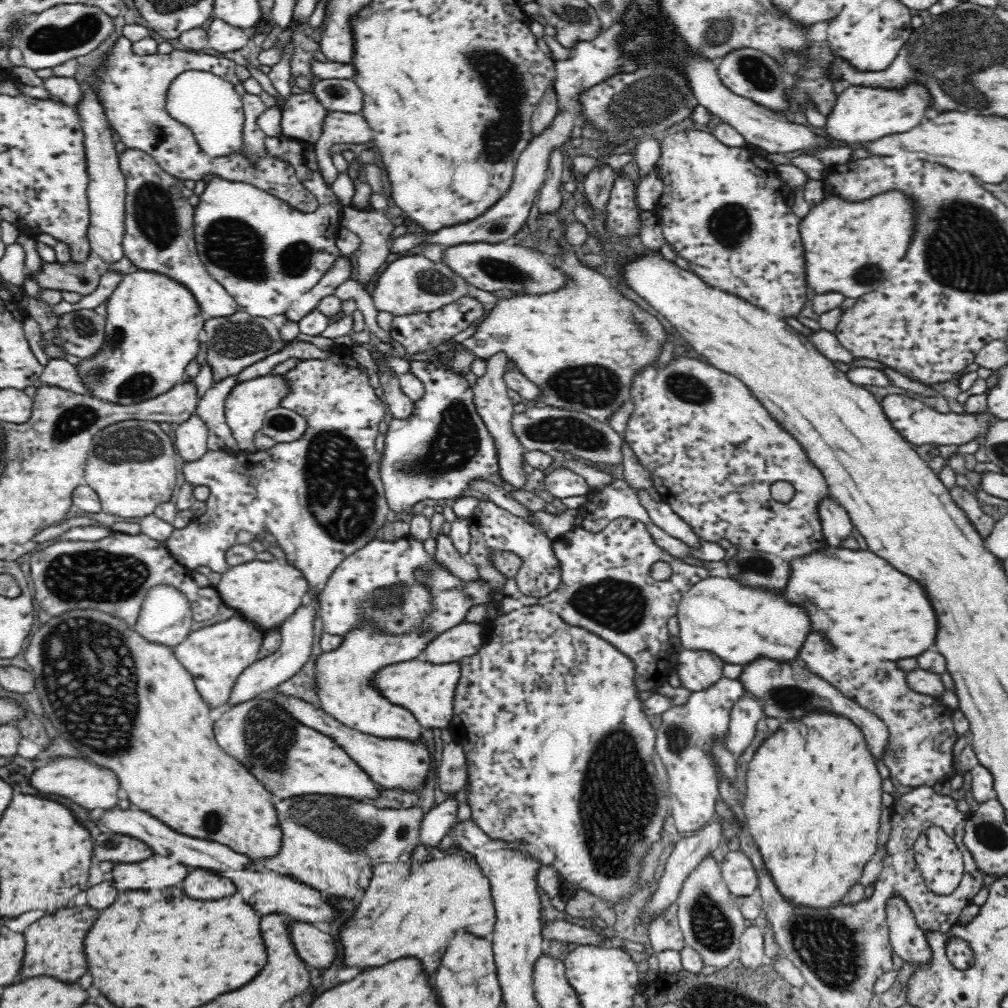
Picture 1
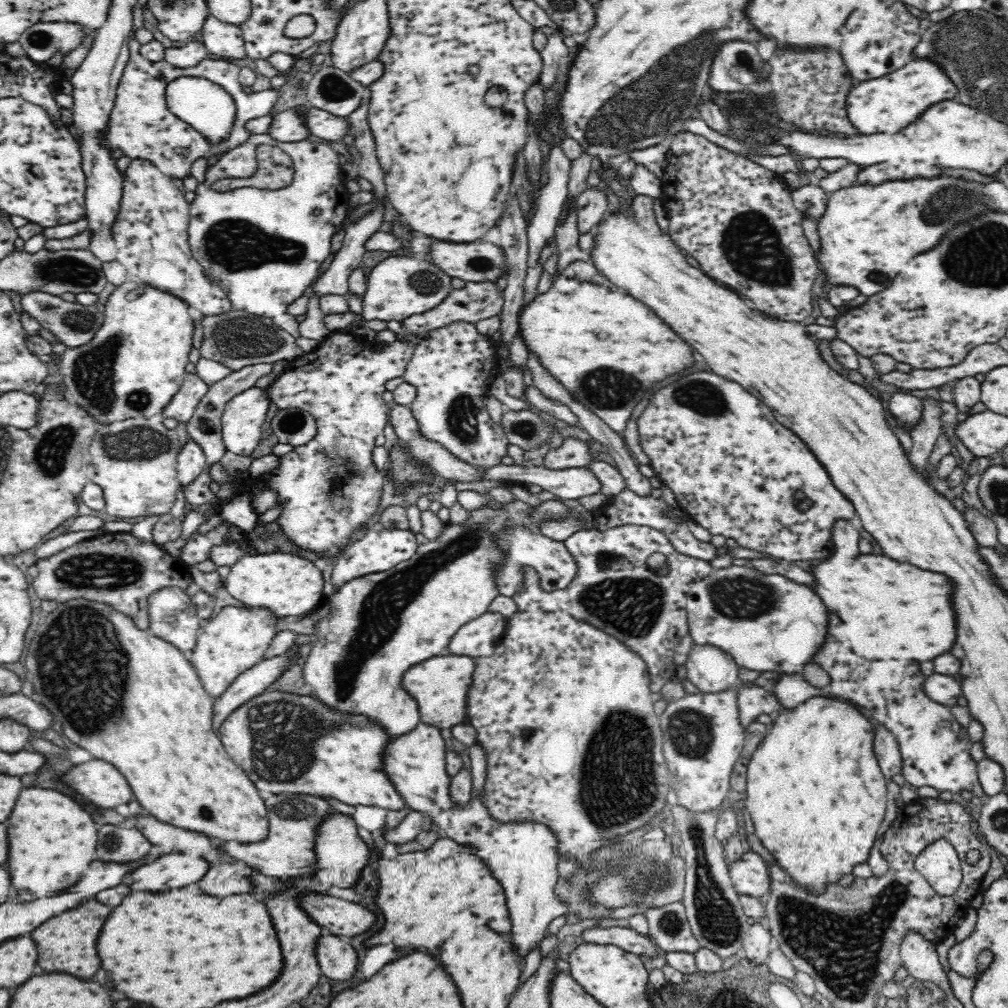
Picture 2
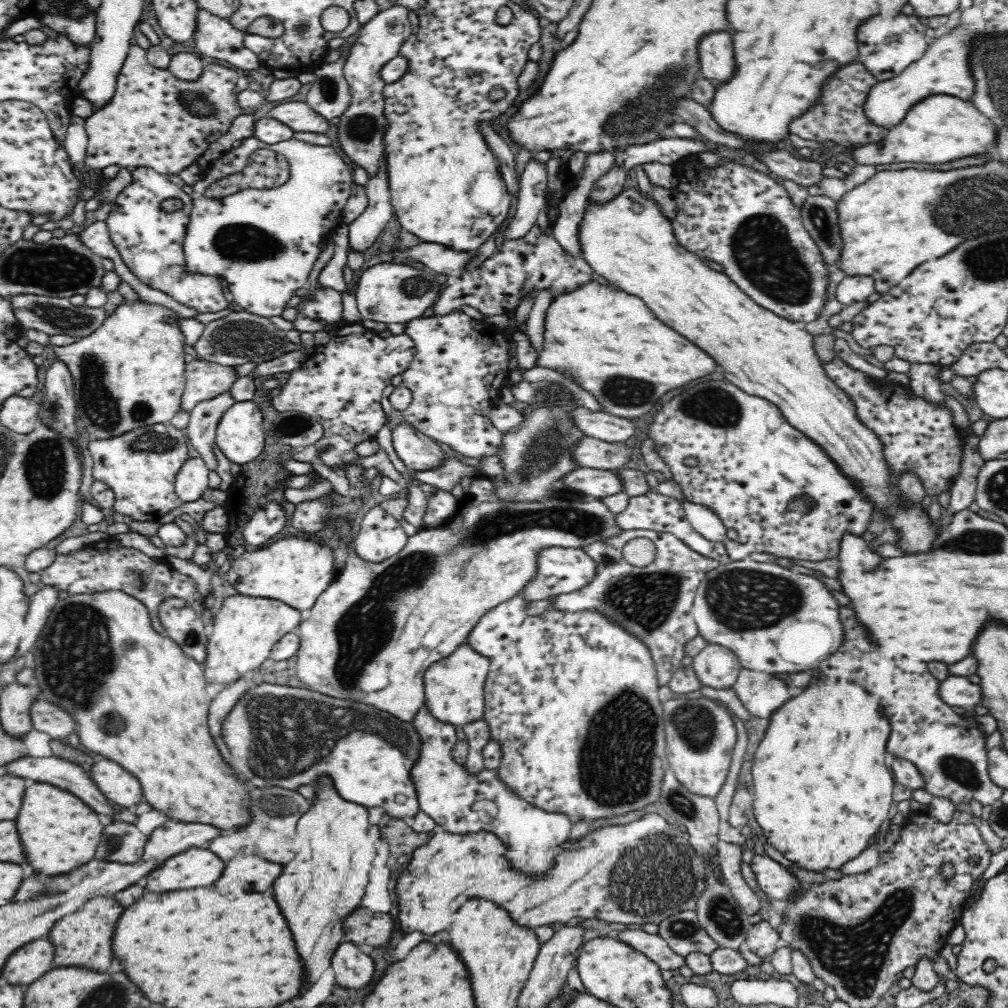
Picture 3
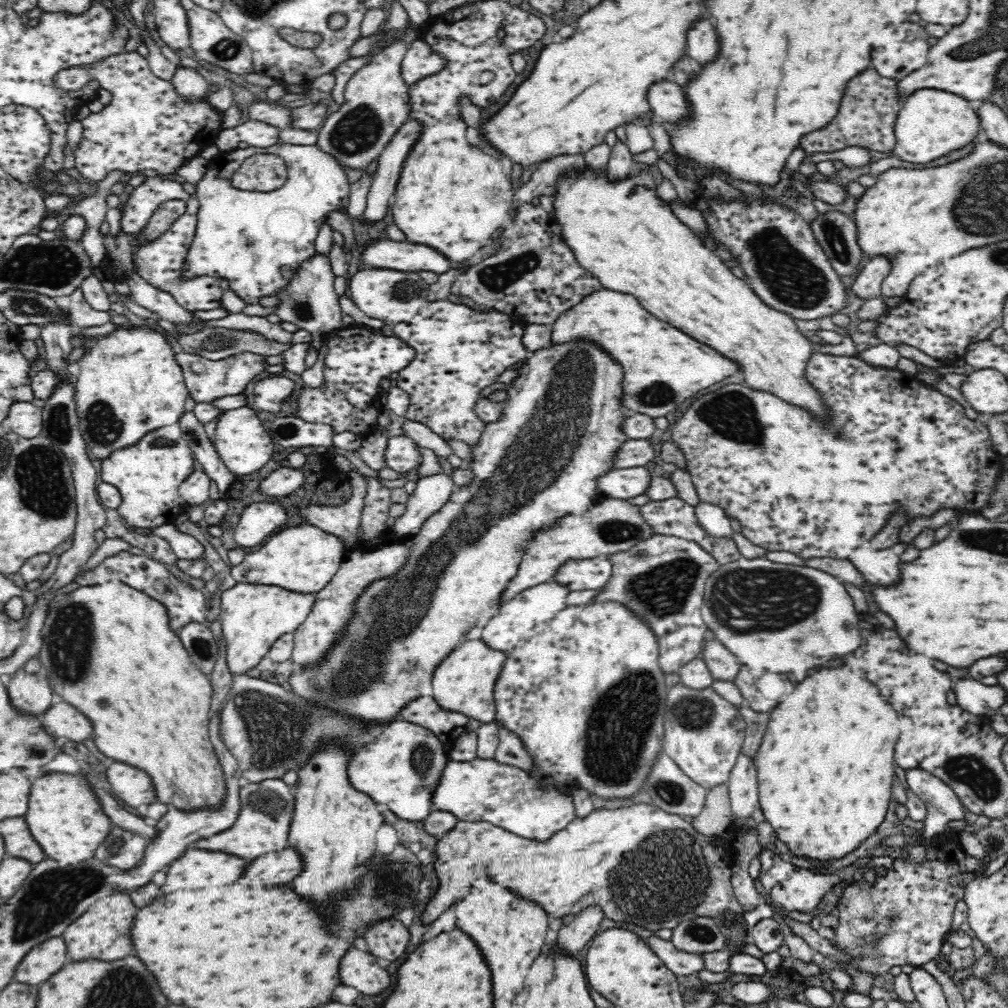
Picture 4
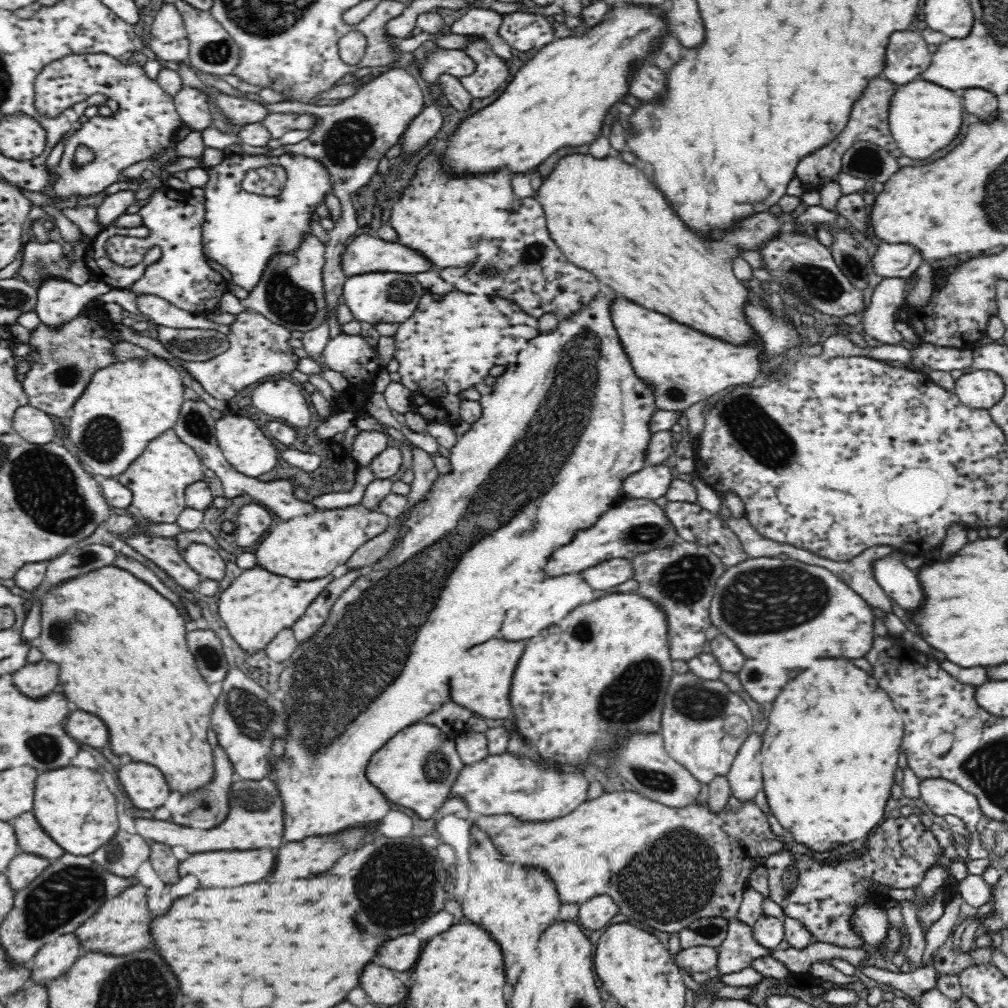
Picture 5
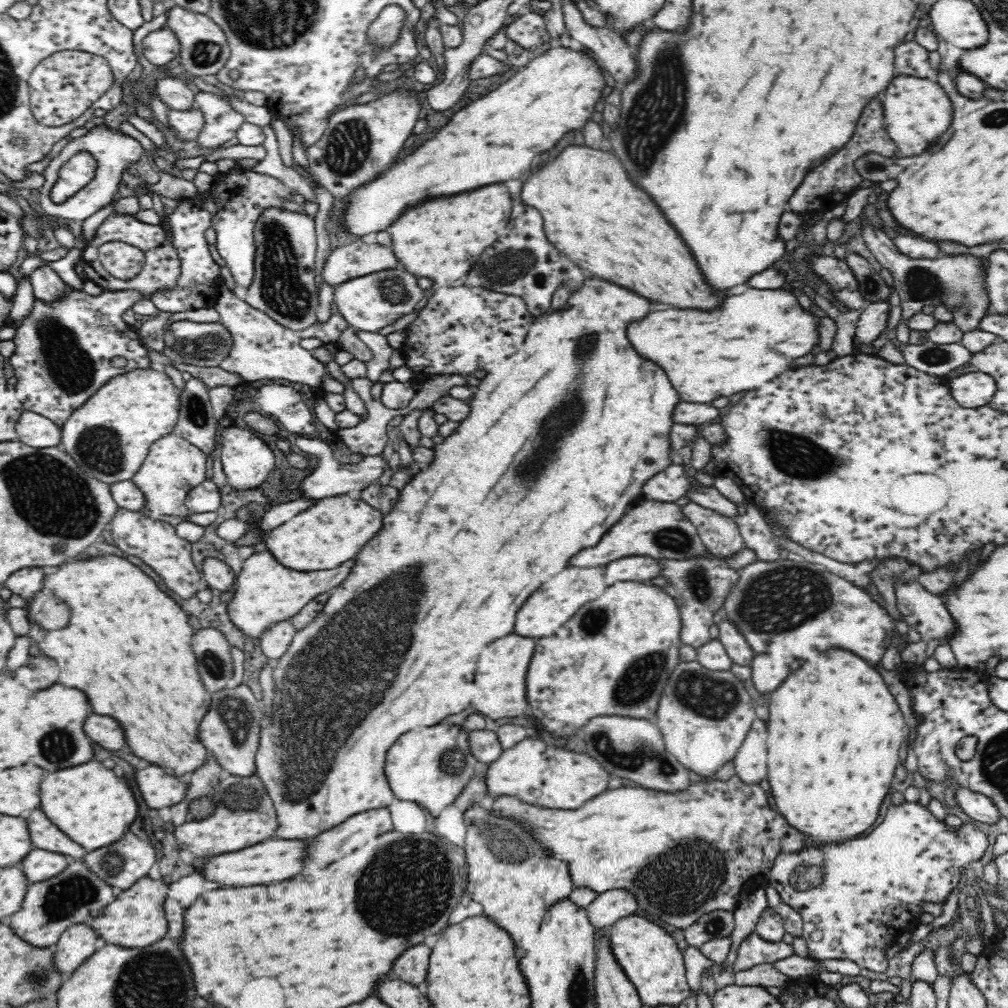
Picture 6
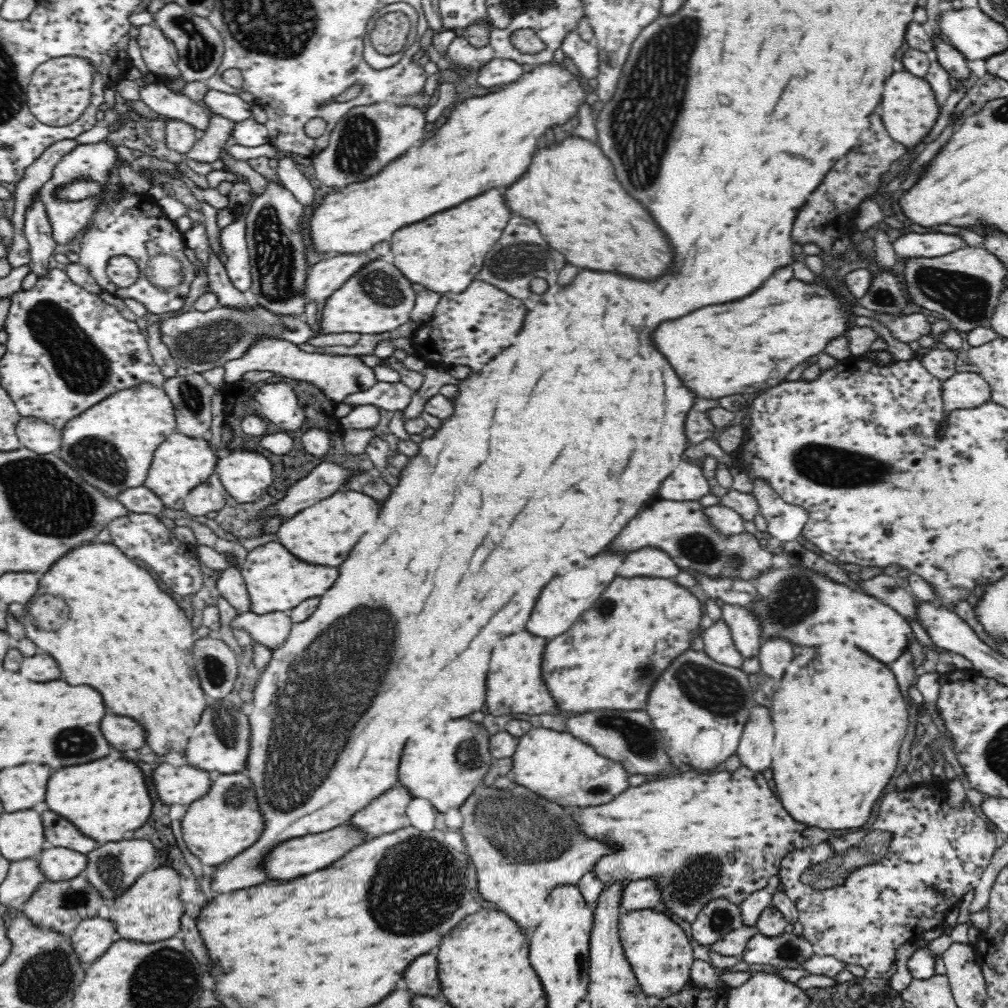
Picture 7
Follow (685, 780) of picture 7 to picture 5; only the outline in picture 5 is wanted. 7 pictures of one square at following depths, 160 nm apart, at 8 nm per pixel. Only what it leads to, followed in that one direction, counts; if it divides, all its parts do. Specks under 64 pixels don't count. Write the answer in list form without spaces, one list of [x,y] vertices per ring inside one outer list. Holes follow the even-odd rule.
[[[625,791],[602,794],[600,798],[596,798],[596,800],[592,800],[592,802],[585,801],[583,804],[580,804],[578,809],[568,814],[568,816],[551,821],[522,823],[522,821],[512,816],[477,816],[477,818],[470,821],[470,826],[476,827],[476,829],[480,829],[480,831],[484,831],[484,833],[488,835],[490,843],[494,845],[494,850],[500,853],[500,859],[502,859],[502,861],[507,864],[516,864],[516,866],[522,870],[524,870],[524,868],[527,868],[527,870],[538,868],[541,872],[544,872],[549,880],[554,883],[554,887],[556,887],[556,893],[558,893],[558,899],[560,899],[560,906],[563,904],[581,905],[596,895],[606,894],[612,897],[616,905],[618,905],[618,913],[626,916],[626,918],[632,920],[632,922],[640,922],[640,924],[636,924],[636,927],[648,926],[648,928],[654,928],[667,933],[680,932],[680,930],[688,928],[691,923],[697,921],[699,918],[720,917],[736,919],[742,902],[744,888],[749,886],[748,875],[750,874],[750,870],[759,866],[762,867],[765,864],[764,862],[766,862],[766,858],[782,851],[783,846],[782,842],[778,841],[777,837],[772,833],[768,819],[762,814],[755,802],[745,804],[744,802],[739,802],[734,796],[731,796],[730,800],[728,800],[726,810],[720,812],[718,816],[715,816],[707,806],[700,808],[700,806],[693,804],[686,806],[686,808],[668,808],[668,806],[662,806],[662,804],[654,800],[636,794],[636,792]],[[678,830],[684,830],[684,832],[690,832],[690,834],[698,834],[698,836],[704,836],[704,838],[678,838],[678,840],[666,838],[666,836],[670,836],[668,832],[674,832],[674,834],[676,834]]]

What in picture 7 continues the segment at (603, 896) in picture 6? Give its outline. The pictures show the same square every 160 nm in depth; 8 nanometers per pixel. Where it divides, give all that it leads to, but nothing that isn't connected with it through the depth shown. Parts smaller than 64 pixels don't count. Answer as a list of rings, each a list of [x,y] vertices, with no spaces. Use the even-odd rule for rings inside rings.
[[[654,879],[635,880],[622,886],[621,912],[652,909],[658,902],[660,902],[660,891],[658,891]]]

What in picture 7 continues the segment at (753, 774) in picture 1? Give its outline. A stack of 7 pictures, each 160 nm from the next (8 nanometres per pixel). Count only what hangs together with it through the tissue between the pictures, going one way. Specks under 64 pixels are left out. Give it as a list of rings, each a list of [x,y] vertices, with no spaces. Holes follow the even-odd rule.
[[[820,644],[820,648],[804,648],[804,652],[800,652],[800,656],[796,656],[790,662],[790,668],[786,670],[786,674],[782,676],[782,688],[776,690],[774,694],[774,704],[770,706],[770,714],[774,720],[774,728],[776,728],[776,736],[774,736],[774,748],[776,754],[772,754],[772,772],[774,772],[774,782],[778,784],[778,794],[780,800],[784,804],[784,808],[788,810],[788,814],[802,824],[808,826],[818,826],[824,830],[848,830],[848,828],[860,828],[868,822],[870,812],[876,804],[876,800],[882,796],[884,786],[888,786],[896,764],[898,764],[898,752],[900,752],[900,744],[904,742],[904,734],[908,732],[908,708],[906,702],[902,699],[902,694],[898,688],[898,681],[894,673],[887,666],[887,663],[874,660],[872,656],[868,656],[866,652],[862,652],[860,648],[856,648],[856,644]]]

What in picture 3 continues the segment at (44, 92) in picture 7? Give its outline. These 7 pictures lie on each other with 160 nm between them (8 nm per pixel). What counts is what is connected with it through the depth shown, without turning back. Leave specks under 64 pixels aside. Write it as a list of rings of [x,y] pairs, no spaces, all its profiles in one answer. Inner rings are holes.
[[[132,44],[128,58],[122,65],[114,96],[107,105],[98,109],[95,113],[85,119],[85,131],[88,135],[88,144],[85,163],[90,170],[103,170],[110,164],[119,167],[146,166],[163,175],[178,174],[192,163],[196,163],[199,156],[206,152],[211,143],[216,142],[223,134],[229,131],[237,116],[246,113],[246,110],[238,101],[239,92],[236,91],[236,82],[240,73],[237,70],[209,63],[204,66],[198,80],[180,80],[166,68],[156,68],[147,62],[147,50],[138,44]],[[189,90],[197,92],[199,96],[205,96],[215,113],[207,117],[192,115],[178,99],[178,94]]]

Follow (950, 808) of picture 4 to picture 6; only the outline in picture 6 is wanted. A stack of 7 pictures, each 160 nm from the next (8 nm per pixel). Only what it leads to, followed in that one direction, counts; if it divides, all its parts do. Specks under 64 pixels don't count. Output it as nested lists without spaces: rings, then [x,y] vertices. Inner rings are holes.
[[[958,787],[955,792],[956,803],[962,813],[976,820],[978,825],[991,825],[1000,820],[999,811],[990,798],[964,787]]]

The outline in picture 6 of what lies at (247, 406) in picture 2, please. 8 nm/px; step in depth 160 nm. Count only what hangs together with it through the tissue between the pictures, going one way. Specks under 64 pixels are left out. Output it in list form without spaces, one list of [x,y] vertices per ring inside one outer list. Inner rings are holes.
[[[233,423],[220,428],[217,436],[220,437],[218,444],[221,450],[220,458],[223,464],[223,470],[230,486],[238,490],[260,487],[260,484],[267,480],[267,476],[272,472],[274,462],[276,462],[276,456],[272,454],[274,450],[268,446],[268,440],[256,434],[250,428],[242,428]]]

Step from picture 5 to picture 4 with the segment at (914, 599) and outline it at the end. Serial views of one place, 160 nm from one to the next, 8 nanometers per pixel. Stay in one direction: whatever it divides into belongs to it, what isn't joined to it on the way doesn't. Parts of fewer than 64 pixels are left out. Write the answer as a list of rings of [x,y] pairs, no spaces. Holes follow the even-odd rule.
[[[868,543],[856,546],[848,555],[848,561],[858,566],[858,572],[872,584],[894,584],[898,582],[898,568],[900,568],[900,554],[904,552],[906,544],[896,543],[890,548],[876,550]]]

